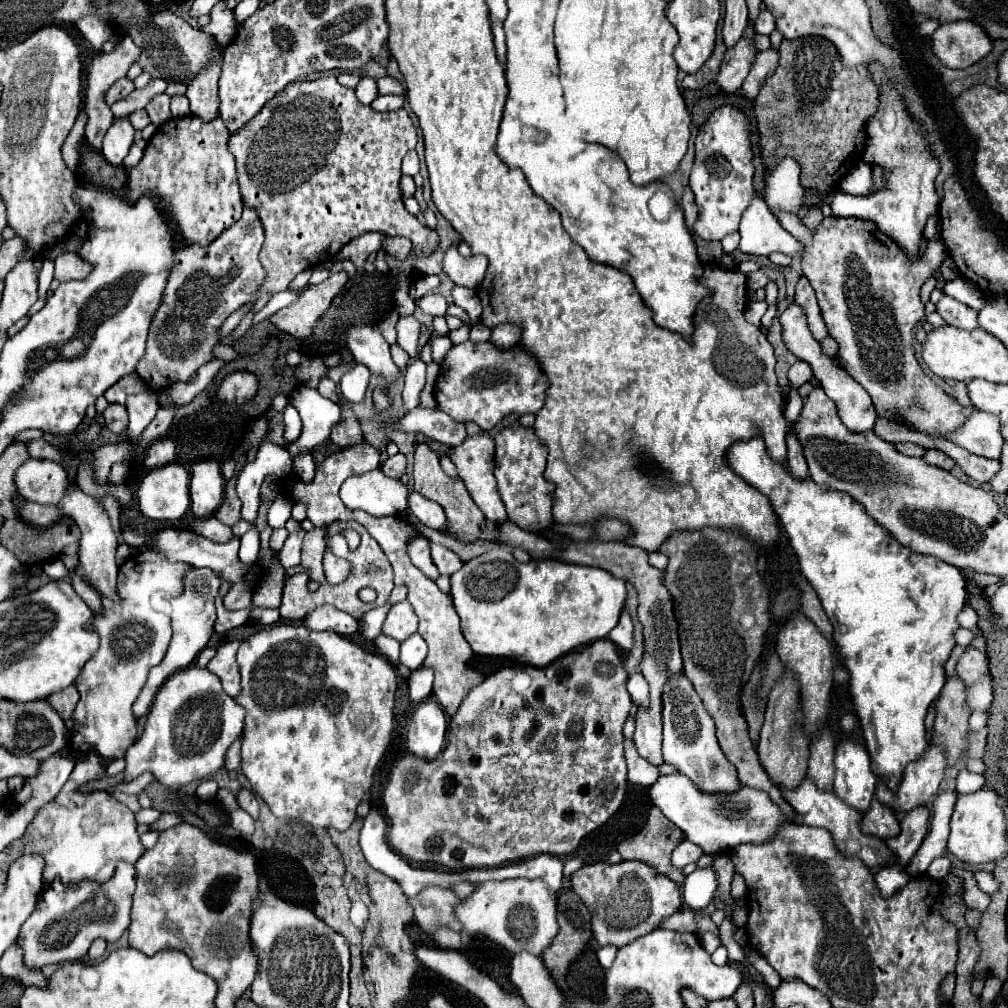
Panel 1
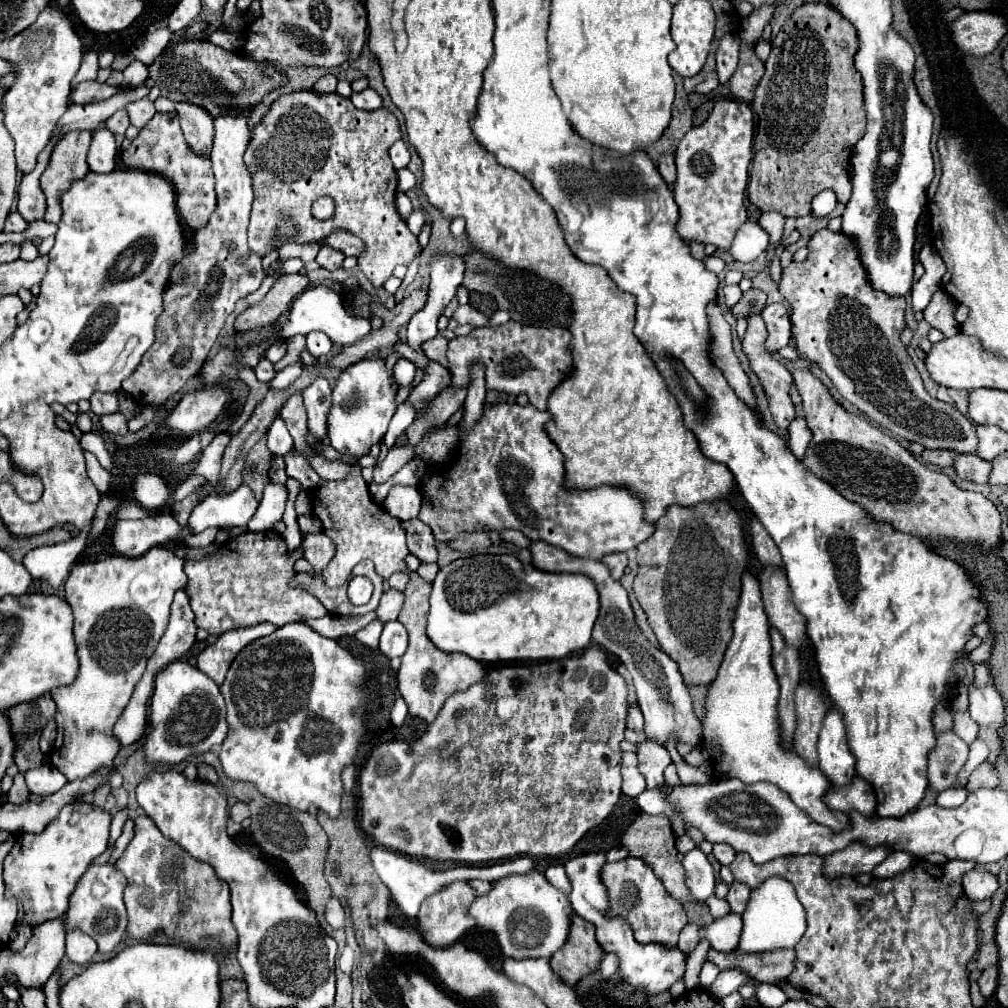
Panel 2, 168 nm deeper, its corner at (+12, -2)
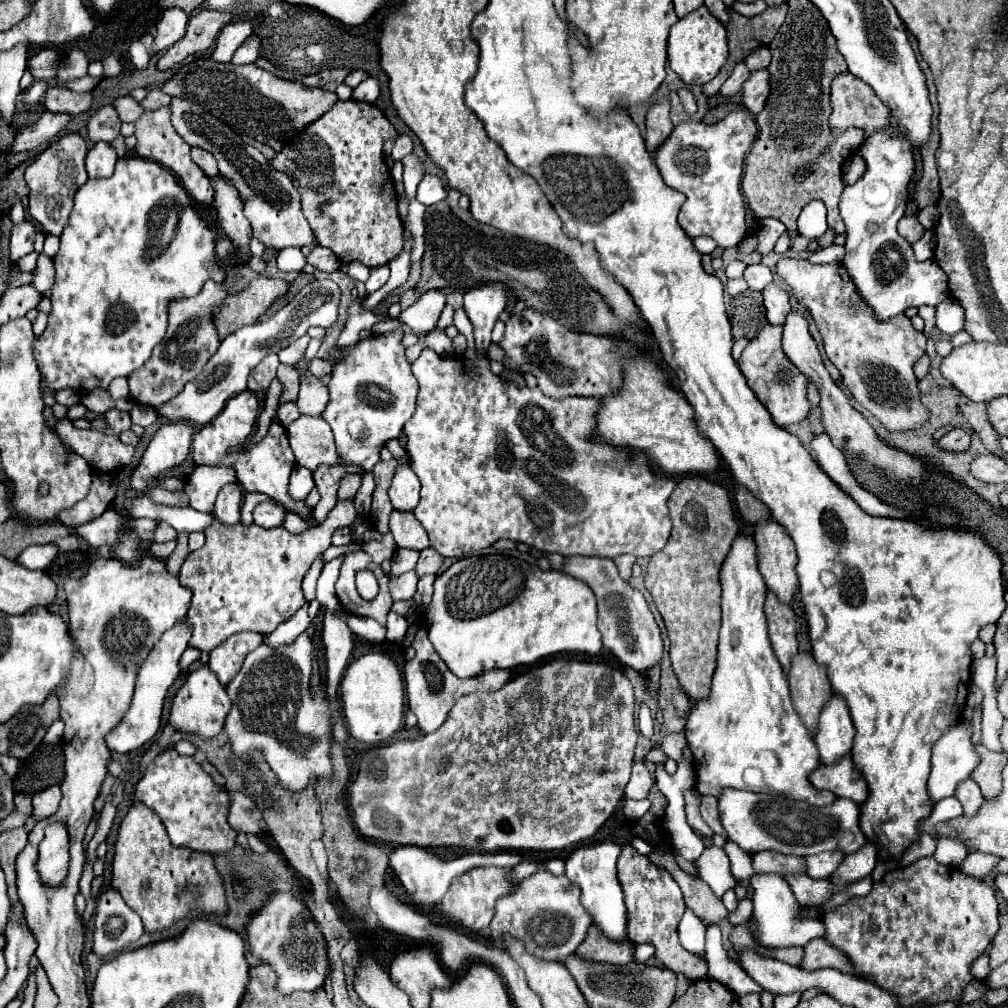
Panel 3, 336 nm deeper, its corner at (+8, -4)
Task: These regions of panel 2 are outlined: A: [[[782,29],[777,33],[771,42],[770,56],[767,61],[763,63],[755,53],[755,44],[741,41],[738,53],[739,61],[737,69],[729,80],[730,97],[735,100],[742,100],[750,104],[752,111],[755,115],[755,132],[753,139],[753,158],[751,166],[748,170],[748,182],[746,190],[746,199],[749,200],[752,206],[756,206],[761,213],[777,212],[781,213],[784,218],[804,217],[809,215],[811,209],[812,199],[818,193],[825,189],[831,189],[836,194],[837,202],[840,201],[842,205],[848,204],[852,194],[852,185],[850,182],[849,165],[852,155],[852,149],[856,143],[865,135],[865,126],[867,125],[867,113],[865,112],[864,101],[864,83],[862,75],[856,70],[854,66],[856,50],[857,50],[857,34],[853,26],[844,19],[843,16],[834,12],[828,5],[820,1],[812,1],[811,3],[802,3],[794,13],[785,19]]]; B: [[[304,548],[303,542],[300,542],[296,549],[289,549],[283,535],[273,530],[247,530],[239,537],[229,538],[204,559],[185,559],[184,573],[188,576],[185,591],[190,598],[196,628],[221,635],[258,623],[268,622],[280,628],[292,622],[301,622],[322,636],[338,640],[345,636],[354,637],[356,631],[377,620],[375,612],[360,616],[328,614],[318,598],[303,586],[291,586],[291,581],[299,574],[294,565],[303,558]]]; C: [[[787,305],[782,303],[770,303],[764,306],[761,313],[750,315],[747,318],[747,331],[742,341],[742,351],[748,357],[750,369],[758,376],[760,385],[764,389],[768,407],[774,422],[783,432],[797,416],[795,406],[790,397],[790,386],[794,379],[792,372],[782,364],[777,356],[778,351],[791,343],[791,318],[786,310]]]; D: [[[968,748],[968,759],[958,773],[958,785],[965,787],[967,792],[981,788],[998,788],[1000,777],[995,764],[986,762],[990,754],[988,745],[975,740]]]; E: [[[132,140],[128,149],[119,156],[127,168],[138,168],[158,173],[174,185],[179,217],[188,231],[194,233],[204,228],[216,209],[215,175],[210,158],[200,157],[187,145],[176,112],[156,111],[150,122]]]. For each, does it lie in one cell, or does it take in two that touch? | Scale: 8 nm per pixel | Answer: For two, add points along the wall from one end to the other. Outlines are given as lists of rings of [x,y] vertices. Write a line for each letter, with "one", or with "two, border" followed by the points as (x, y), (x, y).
A: two, border (765, 63), (762, 75), (752, 94), (750, 104)
B: two, border (328, 614), (321, 617), (305, 618), (300, 621)
C: two, border (760, 313), (767, 332), (765, 346), (769, 351), (776, 354)
D: two, border (985, 762), (981, 762), (971, 772), (967, 777), (965, 786)
E: one

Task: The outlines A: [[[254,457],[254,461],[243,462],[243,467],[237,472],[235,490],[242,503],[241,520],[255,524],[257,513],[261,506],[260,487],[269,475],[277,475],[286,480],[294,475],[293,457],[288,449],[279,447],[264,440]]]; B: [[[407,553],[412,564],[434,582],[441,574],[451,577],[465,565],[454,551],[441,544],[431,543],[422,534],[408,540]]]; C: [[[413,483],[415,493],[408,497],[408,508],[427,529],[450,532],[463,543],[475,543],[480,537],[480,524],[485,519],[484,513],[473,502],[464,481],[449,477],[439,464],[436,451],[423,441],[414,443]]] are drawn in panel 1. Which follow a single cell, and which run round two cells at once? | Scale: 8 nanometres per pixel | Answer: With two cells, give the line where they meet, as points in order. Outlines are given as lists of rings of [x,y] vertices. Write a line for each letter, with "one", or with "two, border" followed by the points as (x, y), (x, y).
A: one
B: two, border (431, 543), (431, 558), (436, 570), (440, 574)
C: two, border (415, 492), (417, 491), (434, 500), (443, 509), (447, 516), (449, 531)

